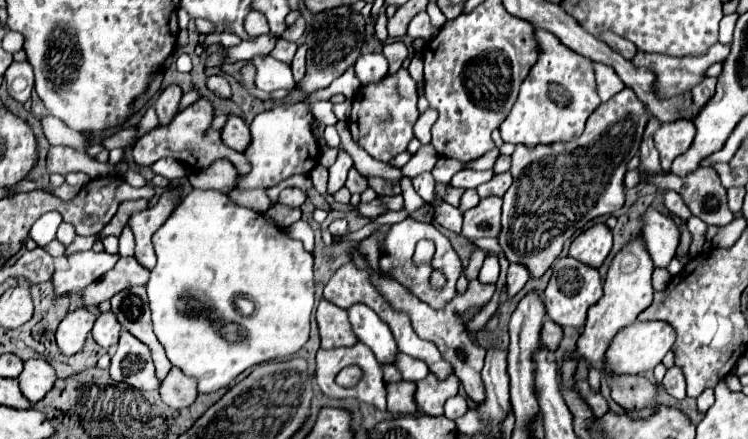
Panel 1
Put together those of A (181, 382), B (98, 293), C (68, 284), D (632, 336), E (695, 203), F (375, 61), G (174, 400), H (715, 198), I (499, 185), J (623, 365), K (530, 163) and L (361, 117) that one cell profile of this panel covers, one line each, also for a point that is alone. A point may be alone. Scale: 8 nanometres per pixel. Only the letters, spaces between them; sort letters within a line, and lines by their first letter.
A G
B
C
D J
E H
F
I
K
L

